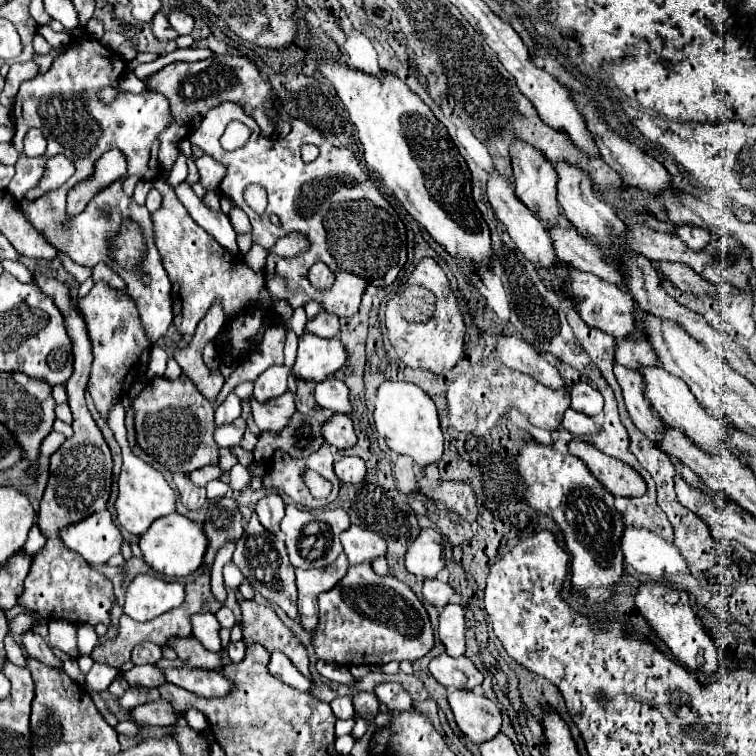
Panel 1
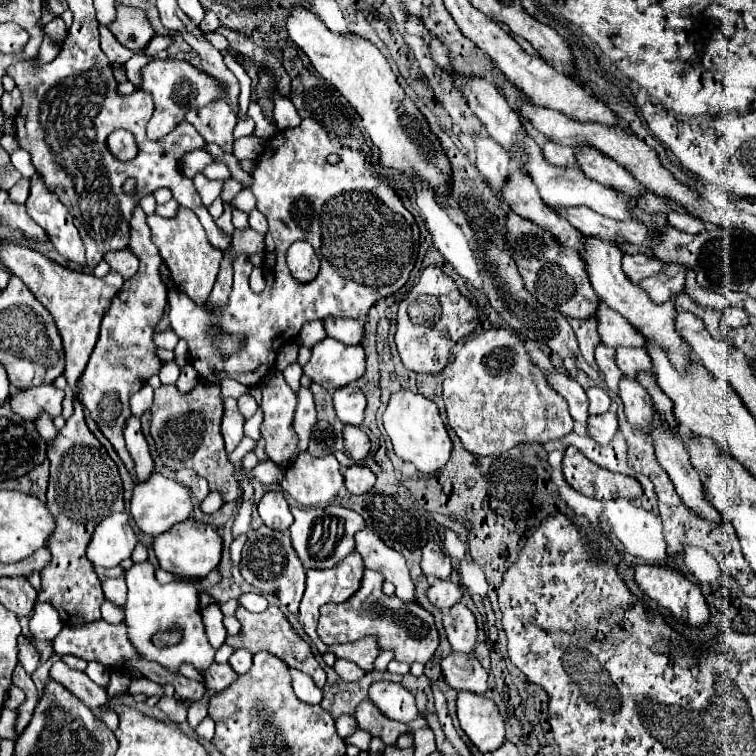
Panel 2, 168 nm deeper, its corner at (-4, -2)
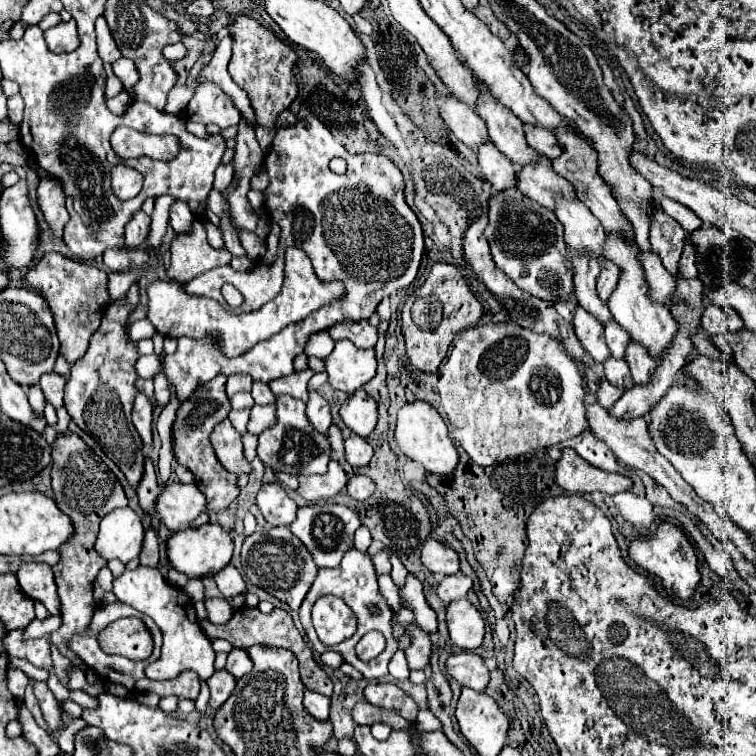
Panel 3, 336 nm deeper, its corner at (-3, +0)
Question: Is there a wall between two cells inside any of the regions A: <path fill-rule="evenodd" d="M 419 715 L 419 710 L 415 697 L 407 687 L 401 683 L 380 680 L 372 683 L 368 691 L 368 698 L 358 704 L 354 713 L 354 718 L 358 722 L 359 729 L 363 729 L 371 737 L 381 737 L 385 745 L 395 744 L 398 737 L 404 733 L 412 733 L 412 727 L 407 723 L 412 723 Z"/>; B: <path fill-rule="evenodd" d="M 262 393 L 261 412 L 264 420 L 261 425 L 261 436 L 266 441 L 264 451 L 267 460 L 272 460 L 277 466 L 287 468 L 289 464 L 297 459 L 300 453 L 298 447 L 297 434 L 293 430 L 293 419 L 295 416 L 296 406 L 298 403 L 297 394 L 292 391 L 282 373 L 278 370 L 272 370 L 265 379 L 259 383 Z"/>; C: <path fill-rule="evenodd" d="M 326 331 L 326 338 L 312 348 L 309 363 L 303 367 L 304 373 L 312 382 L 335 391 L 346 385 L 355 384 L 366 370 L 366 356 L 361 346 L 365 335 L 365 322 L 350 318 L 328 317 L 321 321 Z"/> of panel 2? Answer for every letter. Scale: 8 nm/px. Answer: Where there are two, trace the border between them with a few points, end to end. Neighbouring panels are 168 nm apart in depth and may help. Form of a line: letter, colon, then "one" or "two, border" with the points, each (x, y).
A: two, border (369, 697), (369, 700), (386, 716), (406, 724)
B: one
C: two, border (327, 336), (336, 338), (345, 344), (360, 345)

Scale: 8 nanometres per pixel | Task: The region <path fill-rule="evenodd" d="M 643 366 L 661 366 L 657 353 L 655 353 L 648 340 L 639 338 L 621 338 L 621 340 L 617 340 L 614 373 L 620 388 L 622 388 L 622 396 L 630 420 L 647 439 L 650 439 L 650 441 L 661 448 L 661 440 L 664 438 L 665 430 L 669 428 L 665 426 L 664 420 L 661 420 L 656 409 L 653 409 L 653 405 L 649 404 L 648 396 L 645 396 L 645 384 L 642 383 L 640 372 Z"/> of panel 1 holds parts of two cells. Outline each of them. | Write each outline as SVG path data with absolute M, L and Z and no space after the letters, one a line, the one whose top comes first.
M639 338L617 340L615 362L632 371L640 371L643 366L661 366L652 345Z
M614 362L614 373L622 388L622 396L632 424L647 439L661 448L661 440L664 438L665 430L669 428L665 426L656 409L653 409L653 405L649 404L648 396L645 396L645 384L642 383L641 372L632 371Z

